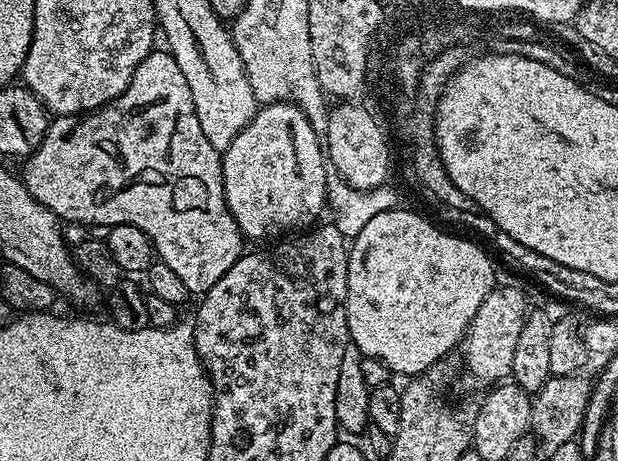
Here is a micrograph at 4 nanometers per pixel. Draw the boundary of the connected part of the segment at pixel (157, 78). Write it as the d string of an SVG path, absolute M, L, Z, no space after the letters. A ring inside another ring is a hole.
M153 50L150 55L134 70L132 81L122 95L117 100L112 101L110 106L96 108L92 112L86 112L78 116L56 116L49 123L46 134L42 142L32 151L31 156L23 161L24 172L22 179L24 186L31 196L42 206L46 206L61 221L77 220L79 224L91 226L93 224L102 224L111 226L113 224L133 224L142 230L150 238L155 255L159 263L170 266L178 278L182 278L182 283L188 287L189 293L203 294L218 282L218 278L236 261L238 249L236 249L236 240L238 241L238 229L232 216L226 210L224 202L224 165L222 163L221 153L210 142L206 142L206 134L202 134L202 126L198 126L198 114L194 110L194 102L190 94L190 86L186 86L186 77L182 75L182 69L178 62L174 62L172 53L167 50ZM208 216L220 228L208 228Z

